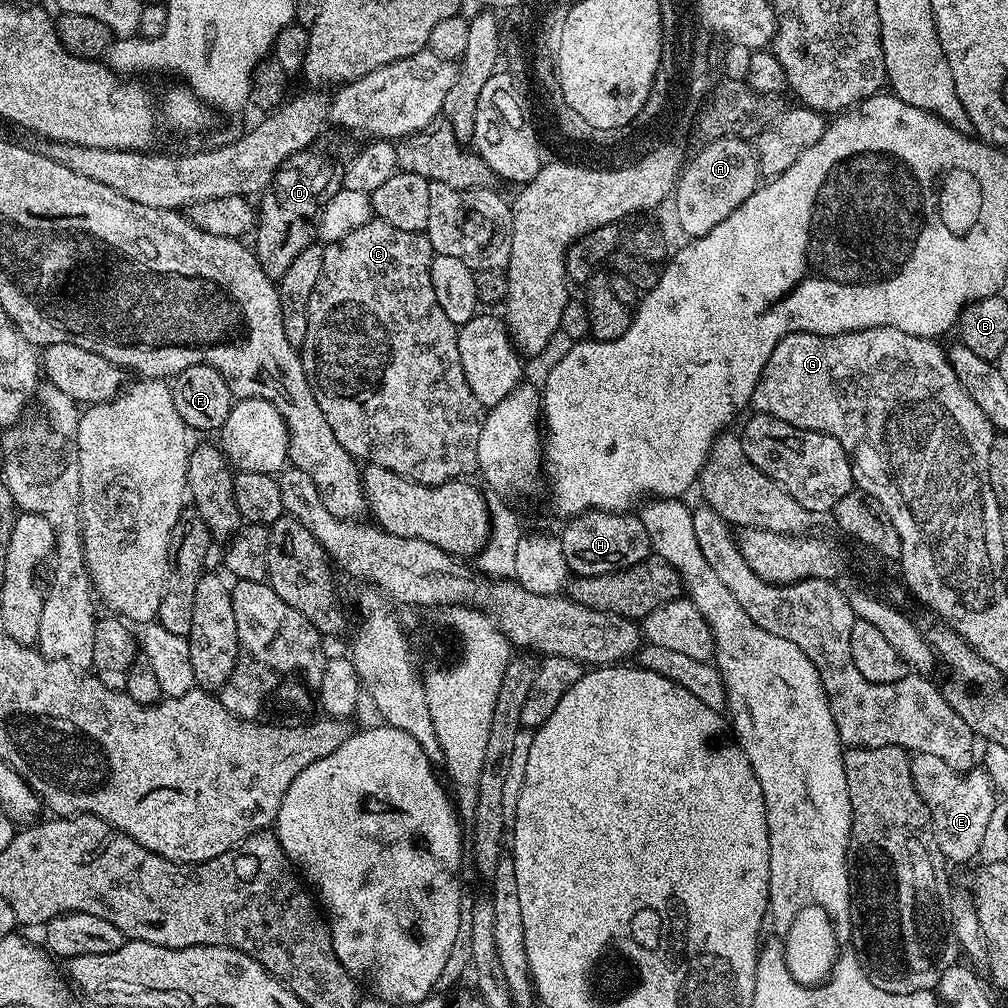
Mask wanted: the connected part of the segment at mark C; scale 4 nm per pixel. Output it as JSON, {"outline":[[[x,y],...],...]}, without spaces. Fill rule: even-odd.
{"outline":[[[373,218],[370,222],[366,222],[366,226],[358,226],[358,230],[346,234],[346,238],[331,241],[324,249],[324,257],[322,258],[322,274],[318,278],[318,282],[314,286],[314,294],[310,294],[310,306],[308,307],[308,317],[306,318],[306,342],[303,348],[299,349],[300,361],[306,370],[306,378],[310,382],[310,390],[314,394],[314,402],[318,402],[318,410],[322,410],[322,414],[326,418],[326,422],[330,422],[330,430],[334,430],[334,438],[338,438],[338,442],[342,442],[342,446],[351,456],[356,457],[357,461],[367,462],[368,464],[377,464],[386,470],[390,470],[394,474],[398,474],[407,480],[413,480],[419,484],[445,484],[451,480],[459,480],[461,478],[471,477],[471,472],[477,471],[478,464],[478,438],[483,429],[485,413],[482,406],[478,402],[478,398],[474,398],[474,394],[470,390],[470,382],[466,382],[466,374],[462,370],[462,362],[458,354],[458,328],[446,318],[445,310],[438,304],[438,299],[434,295],[434,287],[431,281],[431,262],[434,253],[432,243],[428,240],[424,232],[411,232],[410,230],[398,230],[398,226],[390,226],[390,222],[382,222]]]}

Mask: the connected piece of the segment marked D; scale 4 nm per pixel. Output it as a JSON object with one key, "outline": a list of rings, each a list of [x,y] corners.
{"outline":[[[311,146],[286,158],[286,162],[282,162],[274,178],[258,196],[254,251],[262,270],[274,282],[279,282],[290,262],[294,262],[294,258],[298,258],[298,254],[302,254],[302,250],[306,250],[306,246],[317,239],[320,216],[344,182],[344,164],[328,164],[332,160],[331,154],[320,153],[318,149]]]}

